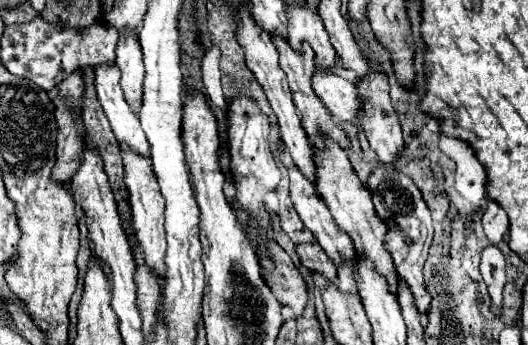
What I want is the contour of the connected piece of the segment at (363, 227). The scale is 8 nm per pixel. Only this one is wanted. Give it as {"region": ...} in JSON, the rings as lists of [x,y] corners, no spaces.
{"region":[[[327,140],[325,144],[327,144],[327,148],[323,152],[315,150],[315,164],[317,164],[317,172],[319,172],[317,192],[323,198],[323,202],[327,204],[327,208],[331,210],[335,224],[339,224],[339,228],[343,228],[343,232],[347,232],[351,236],[355,250],[363,252],[363,256],[367,256],[367,260],[371,260],[375,264],[375,270],[385,276],[385,280],[389,284],[389,292],[393,296],[397,296],[399,276],[395,272],[395,262],[389,256],[391,252],[387,252],[387,248],[385,248],[387,226],[383,224],[383,220],[379,220],[379,216],[375,216],[371,192],[359,182],[347,154],[331,140]]]}

